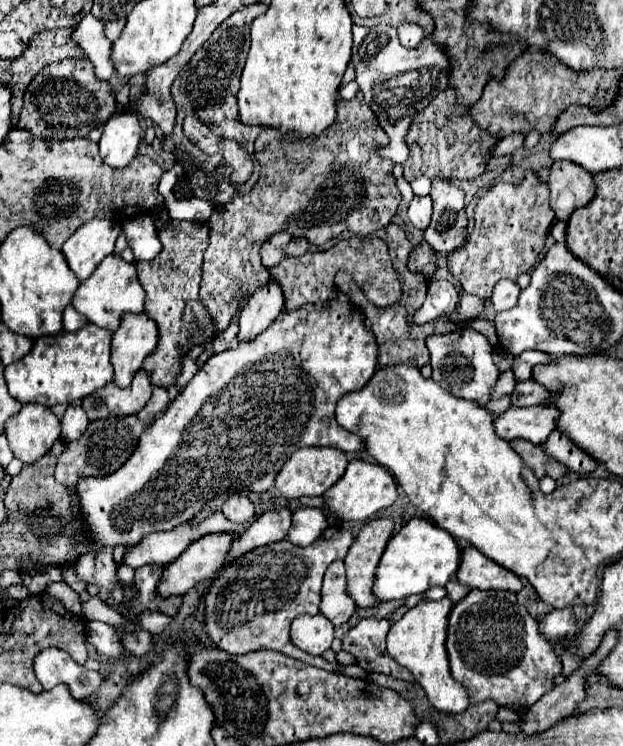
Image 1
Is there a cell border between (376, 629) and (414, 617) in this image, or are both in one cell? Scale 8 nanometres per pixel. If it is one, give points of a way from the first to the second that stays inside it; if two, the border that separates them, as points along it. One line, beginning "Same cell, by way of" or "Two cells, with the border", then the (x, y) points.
Two cells, with the border (392, 625), (386, 639), (387, 652), (389, 652), (393, 660), (407, 668), (415, 677), (416, 683)

